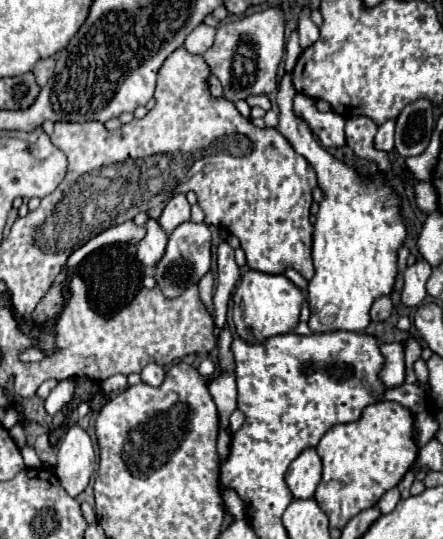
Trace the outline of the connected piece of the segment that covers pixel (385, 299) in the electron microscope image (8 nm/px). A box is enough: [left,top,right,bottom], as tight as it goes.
[370,296,392,322]

